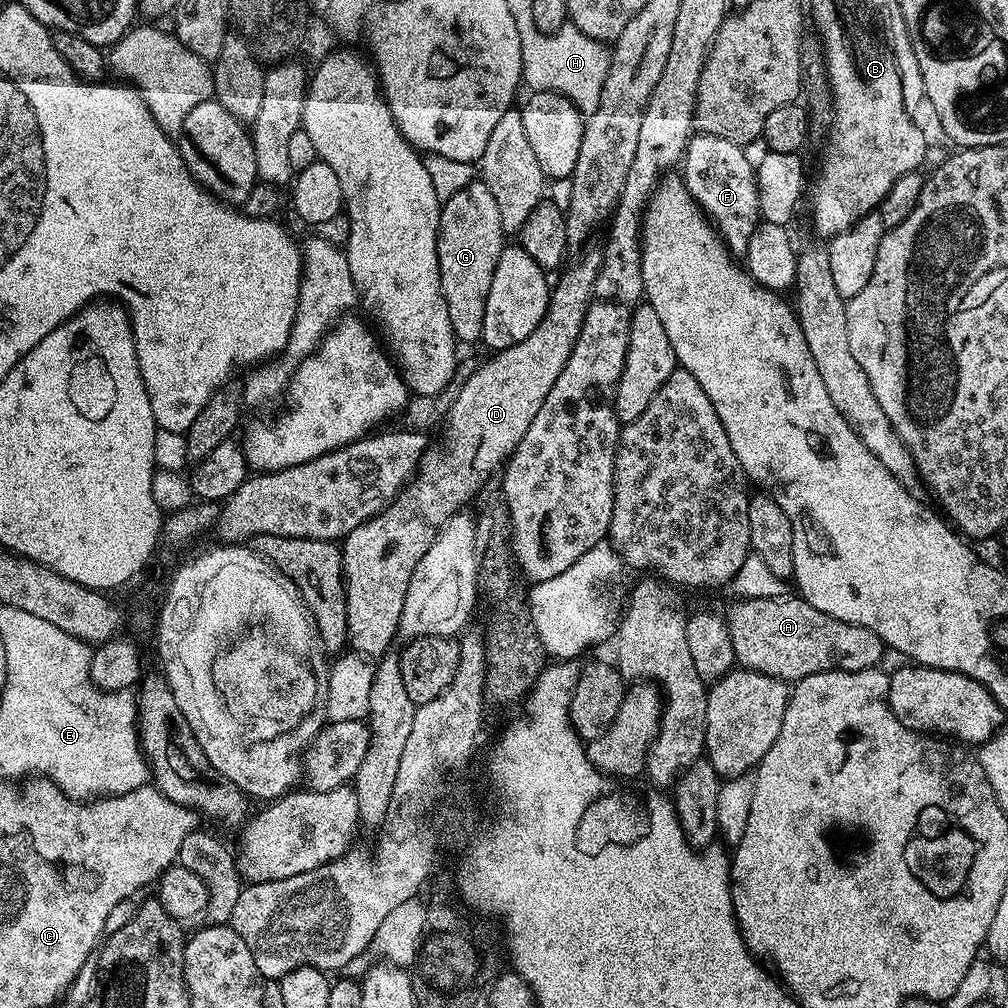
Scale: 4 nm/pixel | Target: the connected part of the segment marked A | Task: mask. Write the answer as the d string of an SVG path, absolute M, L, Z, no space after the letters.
M785 594L774 598L743 598L735 601L726 611L726 635L734 646L736 663L741 668L748 668L751 672L761 672L785 682L795 682L806 678L810 674L819 672L834 672L843 670L866 670L877 667L886 653L886 645L874 630L866 630L861 624L847 624L838 618L830 618L830 614L822 614L822 610L814 610L810 602L806 602L799 595Z

